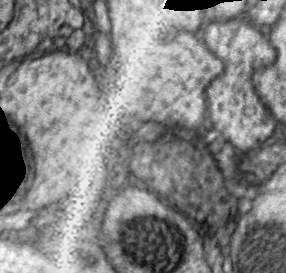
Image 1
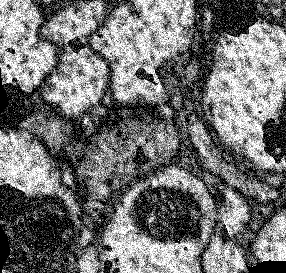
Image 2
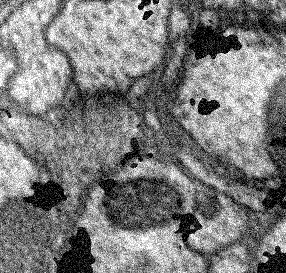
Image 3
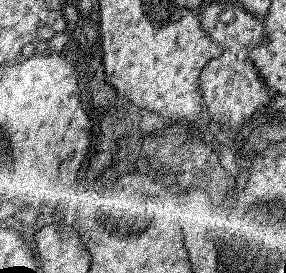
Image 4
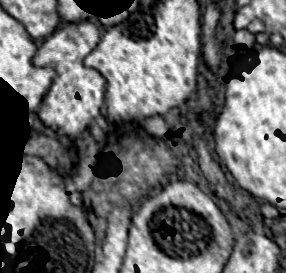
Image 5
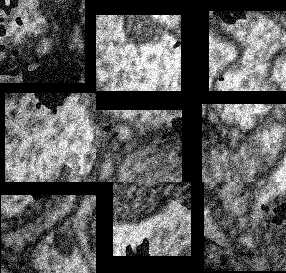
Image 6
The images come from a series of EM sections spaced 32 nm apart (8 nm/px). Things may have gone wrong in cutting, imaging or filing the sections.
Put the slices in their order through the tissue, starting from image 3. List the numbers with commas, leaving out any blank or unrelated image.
3, 6, 2, 1, 5, 4

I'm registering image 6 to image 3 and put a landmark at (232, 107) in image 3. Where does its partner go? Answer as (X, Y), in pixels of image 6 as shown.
(28, 145)

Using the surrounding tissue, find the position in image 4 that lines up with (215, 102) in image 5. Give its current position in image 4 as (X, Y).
(89, 96)

